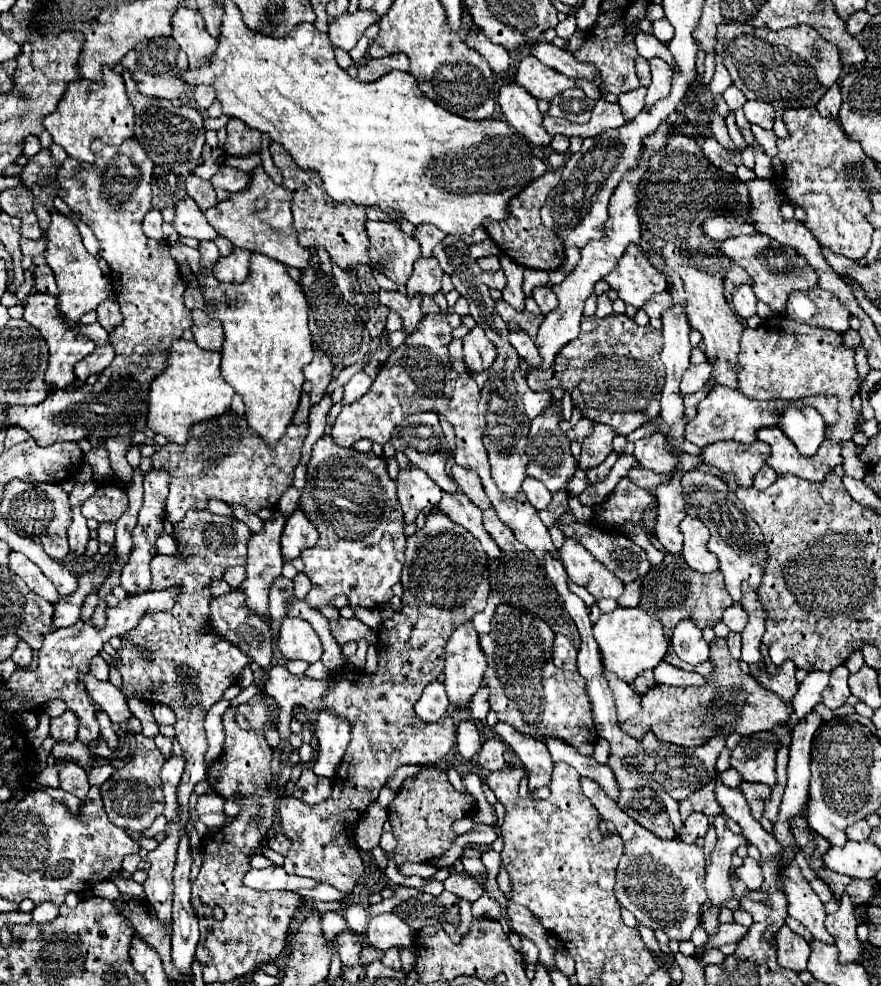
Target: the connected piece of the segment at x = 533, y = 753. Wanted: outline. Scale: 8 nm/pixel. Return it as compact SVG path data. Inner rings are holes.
M496 723L494 731L502 741L506 741L506 745L510 745L514 749L514 753L518 755L522 765L530 771L530 775L528 775L530 795L534 795L536 789L550 785L554 761L550 759L550 753L546 751L546 745L542 745L540 739L522 735L508 723Z

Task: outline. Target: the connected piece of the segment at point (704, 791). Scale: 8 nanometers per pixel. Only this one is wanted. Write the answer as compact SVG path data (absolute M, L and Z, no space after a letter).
M710 781L708 785L698 789L690 797L686 797L686 801L680 801L680 817L682 819L686 819L692 812L700 812L707 817L723 812L714 797L714 781Z

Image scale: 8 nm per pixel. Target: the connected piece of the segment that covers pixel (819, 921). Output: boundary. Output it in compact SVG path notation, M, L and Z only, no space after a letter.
M794 861L786 865L782 873L782 889L788 897L788 915L798 919L814 935L814 939L834 945L834 937L830 937L830 933L824 927L828 915L824 903L812 891L810 883L802 877L800 867Z

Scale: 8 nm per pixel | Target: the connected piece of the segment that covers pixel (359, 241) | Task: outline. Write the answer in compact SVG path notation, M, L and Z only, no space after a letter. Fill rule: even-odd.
M270 143L270 153L274 159L274 165L280 169L284 187L292 191L292 215L294 215L294 229L298 233L298 243L304 247L310 245L322 245L332 261L350 271L358 265L370 265L368 255L368 233L366 233L366 207L354 205L352 201L338 203L326 191L322 189L322 181L318 181L318 173L310 173L308 169L298 169L290 157L286 157L286 151L282 147Z

